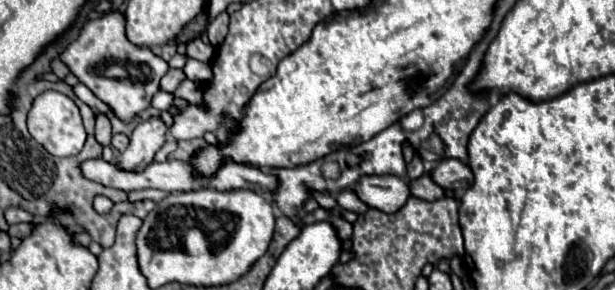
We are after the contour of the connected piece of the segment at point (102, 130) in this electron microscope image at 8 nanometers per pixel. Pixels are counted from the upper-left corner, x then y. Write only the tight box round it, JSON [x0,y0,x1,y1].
[96,113,112,145]

